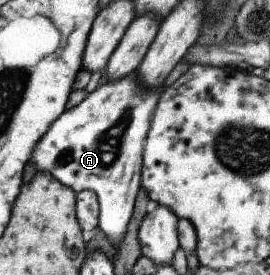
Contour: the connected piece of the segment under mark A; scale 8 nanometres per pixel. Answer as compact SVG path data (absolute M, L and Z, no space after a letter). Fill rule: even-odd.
M135 71L127 74L127 76L123 76L123 78L119 78L119 80L105 82L105 84L99 86L99 88L93 90L90 94L86 94L85 98L83 98L79 104L73 106L73 108L69 110L65 110L54 122L51 122L49 128L45 130L45 134L39 138L38 142L35 142L35 146L33 146L31 154L29 154L28 163L35 168L36 172L51 174L52 178L55 178L55 180L63 184L63 186L71 188L74 193L89 190L95 194L98 204L96 227L103 236L107 236L107 242L113 246L113 250L119 250L119 246L121 246L121 242L123 242L123 236L125 236L127 232L127 226L131 220L131 216L134 213L135 198L140 190L140 171L145 134L147 134L147 130L149 129L151 114L153 114L153 110L155 110L155 104L157 104L157 100L159 100L161 90L164 90L164 86L155 88L155 90L145 90L145 88L141 88L141 86L135 82Z

